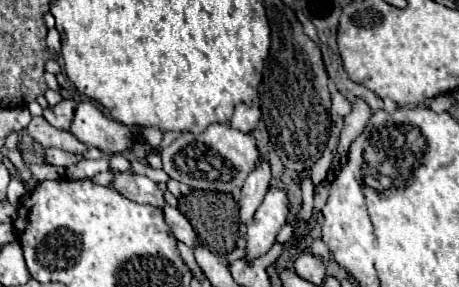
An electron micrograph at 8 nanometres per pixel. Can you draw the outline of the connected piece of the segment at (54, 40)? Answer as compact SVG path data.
M50 28L50 30L48 30L46 44L48 44L48 50L50 50L50 52L54 52L56 56L60 56L60 52L62 52L62 42L60 42L60 34L58 34L56 28Z

